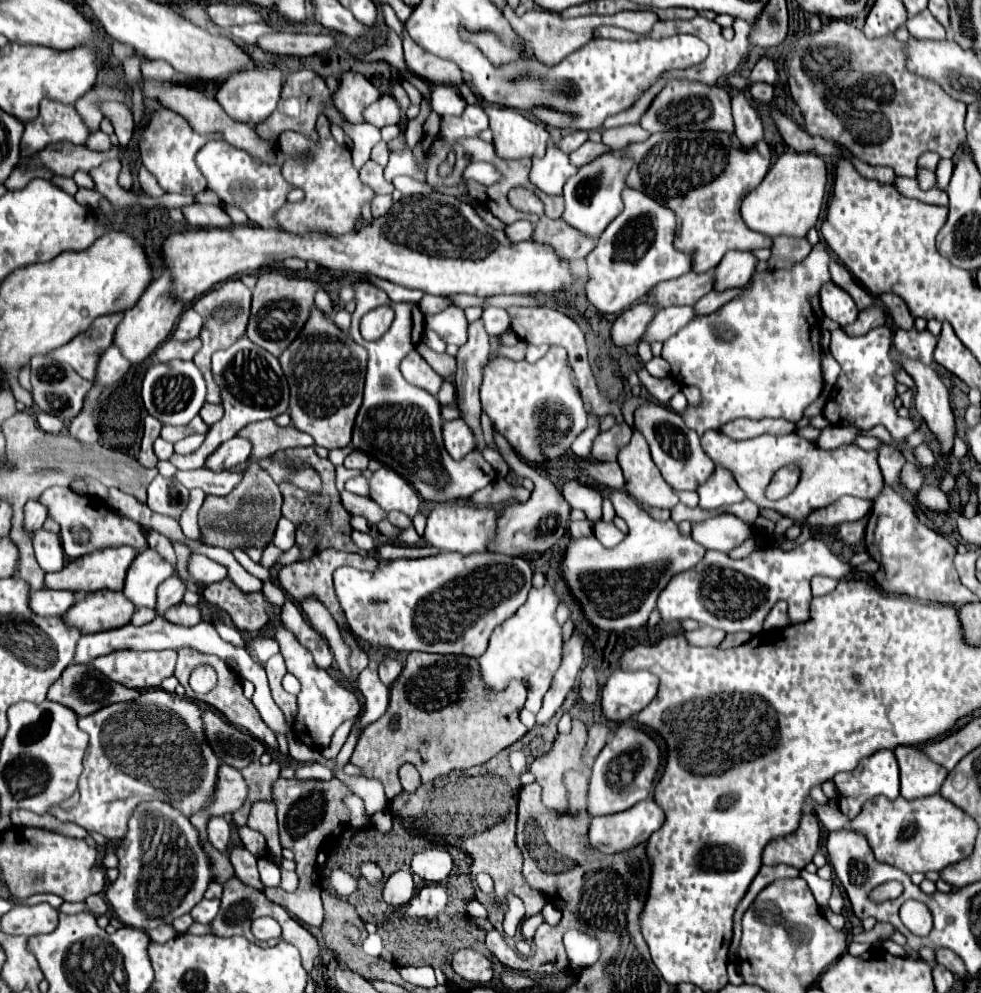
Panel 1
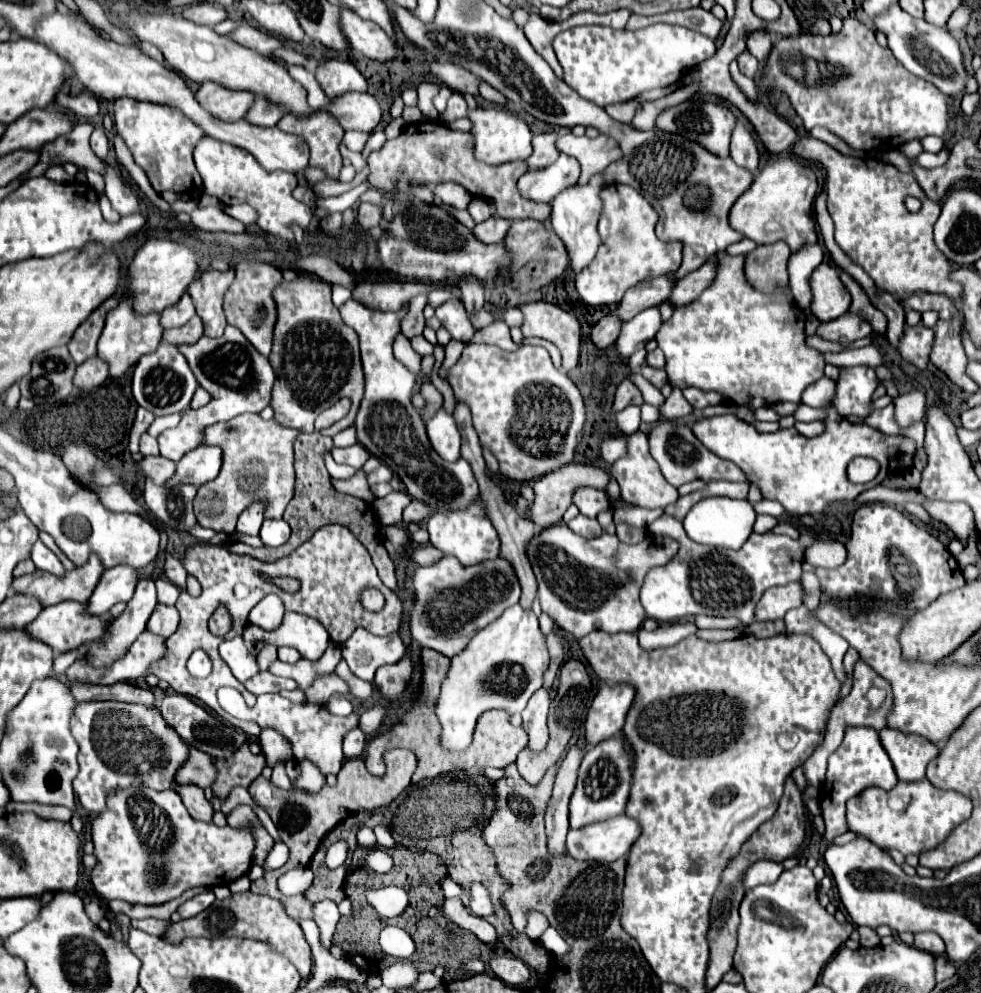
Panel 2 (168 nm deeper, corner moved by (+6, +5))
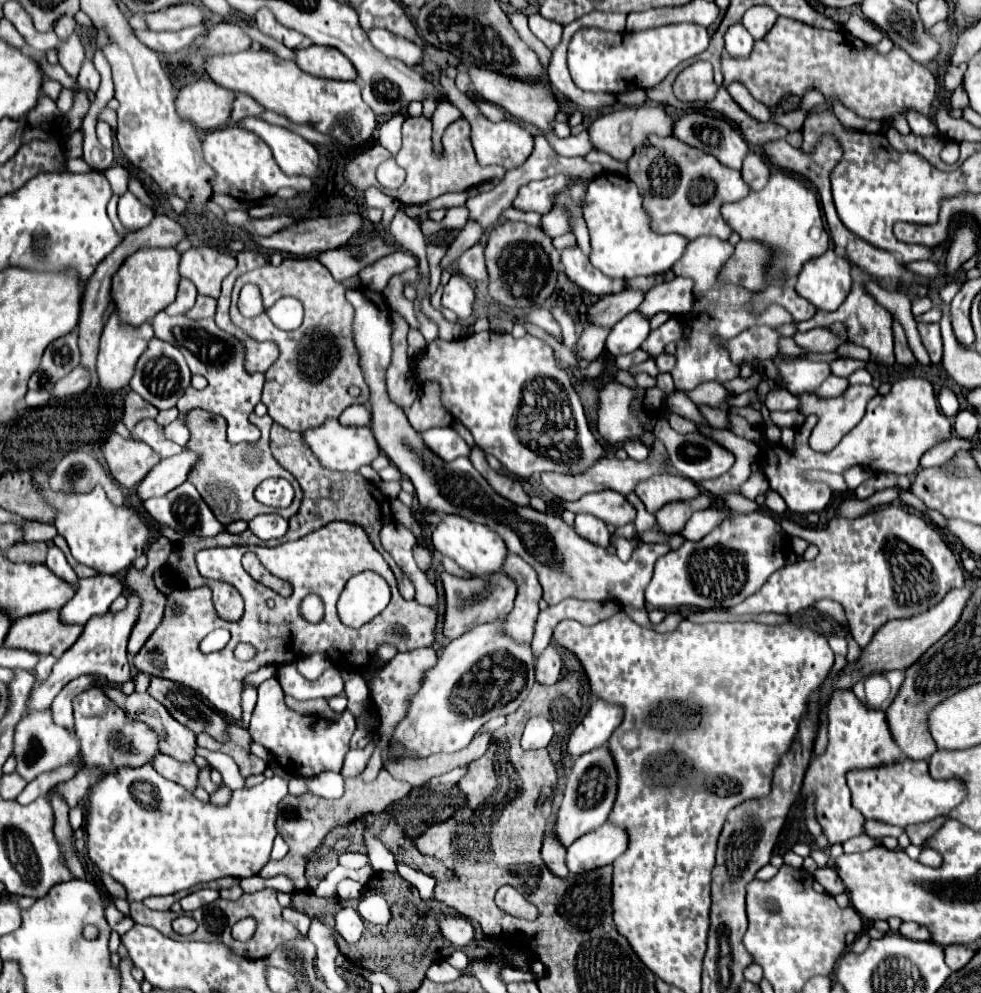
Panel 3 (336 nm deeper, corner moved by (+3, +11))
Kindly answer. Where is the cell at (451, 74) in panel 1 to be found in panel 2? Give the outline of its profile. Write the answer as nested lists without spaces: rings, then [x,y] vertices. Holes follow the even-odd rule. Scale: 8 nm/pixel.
[[[432,62],[430,74],[444,86],[452,88],[454,92],[460,92],[460,94],[470,92],[474,96],[478,94],[478,78],[452,62]]]

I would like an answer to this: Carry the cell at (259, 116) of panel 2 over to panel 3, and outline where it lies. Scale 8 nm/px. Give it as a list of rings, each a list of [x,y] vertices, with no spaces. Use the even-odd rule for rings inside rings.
[[[235,94],[235,106],[231,108],[231,122],[239,122],[247,116],[259,116],[263,108],[247,94]]]

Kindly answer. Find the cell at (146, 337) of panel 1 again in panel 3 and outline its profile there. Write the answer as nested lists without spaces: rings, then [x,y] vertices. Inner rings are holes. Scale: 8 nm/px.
[[[113,312],[103,328],[101,334],[101,346],[99,346],[99,356],[97,356],[97,374],[99,374],[99,386],[103,390],[109,392],[117,392],[121,388],[125,388],[131,380],[131,372],[135,368],[135,362],[139,360],[139,356],[145,352],[147,342],[153,338],[153,328],[151,324],[141,324],[139,328],[129,328],[123,326],[117,318],[117,314]]]

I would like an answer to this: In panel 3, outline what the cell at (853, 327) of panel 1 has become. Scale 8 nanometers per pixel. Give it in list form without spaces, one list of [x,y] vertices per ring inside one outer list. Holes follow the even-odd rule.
[[[813,328],[813,330],[803,332],[803,334],[799,332],[793,336],[793,340],[797,346],[801,346],[805,350],[813,350],[813,352],[833,352],[839,344],[843,344],[827,328]]]

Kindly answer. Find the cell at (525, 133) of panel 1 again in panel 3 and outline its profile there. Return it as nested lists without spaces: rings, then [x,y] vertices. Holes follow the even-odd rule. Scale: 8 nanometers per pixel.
[[[441,72],[439,82],[441,82],[443,92],[451,100],[451,104],[455,104],[461,110],[461,114],[471,124],[471,142],[473,142],[473,148],[475,148],[479,164],[499,164],[505,170],[511,170],[511,168],[519,168],[519,164],[523,164],[527,160],[527,156],[531,156],[531,152],[533,152],[533,136],[519,122],[513,122],[513,120],[503,120],[503,122],[497,122],[497,124],[489,122],[479,112],[479,108],[475,106],[475,102],[469,100],[463,92],[457,90],[455,82],[451,78],[447,78],[445,72]]]

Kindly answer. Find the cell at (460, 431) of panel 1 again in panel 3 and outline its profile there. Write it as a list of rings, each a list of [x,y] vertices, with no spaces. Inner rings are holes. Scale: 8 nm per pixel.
[[[431,428],[421,434],[427,448],[431,448],[441,460],[455,460],[459,456],[469,456],[471,446],[453,428]]]

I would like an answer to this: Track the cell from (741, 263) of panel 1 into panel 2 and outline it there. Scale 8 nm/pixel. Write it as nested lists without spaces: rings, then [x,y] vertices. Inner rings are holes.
[[[708,260],[704,266],[700,266],[692,274],[688,274],[686,278],[680,278],[672,290],[672,296],[670,296],[674,306],[678,308],[678,306],[684,306],[684,304],[696,300],[714,282],[716,270],[718,270],[718,262]]]

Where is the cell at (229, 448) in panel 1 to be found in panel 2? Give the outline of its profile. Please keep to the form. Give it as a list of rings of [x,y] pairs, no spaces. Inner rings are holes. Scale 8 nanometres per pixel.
[[[198,446],[190,450],[176,468],[176,476],[168,480],[166,486],[176,486],[176,484],[196,484],[202,486],[204,482],[210,482],[216,478],[222,466],[222,450],[216,446]]]

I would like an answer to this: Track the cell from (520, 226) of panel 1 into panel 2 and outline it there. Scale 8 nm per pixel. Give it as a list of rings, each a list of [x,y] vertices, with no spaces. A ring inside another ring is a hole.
[[[492,216],[488,218],[486,222],[482,224],[476,224],[474,226],[474,234],[482,238],[482,242],[488,242],[488,244],[494,244],[494,242],[502,242],[510,230],[510,224],[512,220],[508,218],[500,218],[500,216]]]

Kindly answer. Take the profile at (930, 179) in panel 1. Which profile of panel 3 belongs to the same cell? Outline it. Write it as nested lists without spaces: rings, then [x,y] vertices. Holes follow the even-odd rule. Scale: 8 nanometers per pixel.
[[[951,142],[943,152],[941,152],[941,160],[945,164],[955,164],[959,158],[959,144],[957,142]]]

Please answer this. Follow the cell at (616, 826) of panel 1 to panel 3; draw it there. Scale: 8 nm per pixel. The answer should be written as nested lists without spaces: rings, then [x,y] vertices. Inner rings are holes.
[[[607,822],[567,848],[567,868],[571,874],[579,874],[613,864],[627,850],[627,842],[627,832]]]

